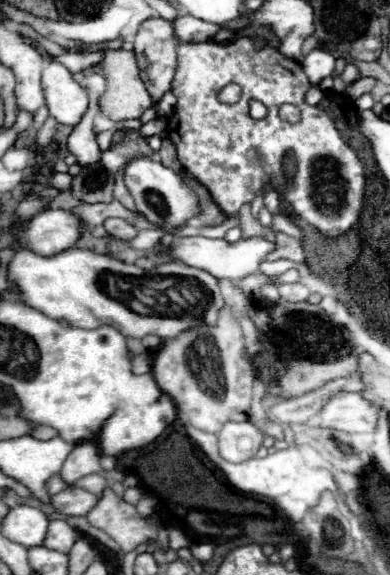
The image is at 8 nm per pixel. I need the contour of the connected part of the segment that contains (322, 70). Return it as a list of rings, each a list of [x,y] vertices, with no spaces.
[[[315,48],[315,50],[311,50],[311,52],[305,56],[305,60],[301,62],[301,66],[303,66],[303,70],[305,70],[305,74],[307,74],[307,78],[311,80],[313,86],[317,86],[323,78],[331,76],[331,72],[329,72],[329,70],[333,70],[331,58],[333,58],[333,56],[331,56],[327,50]]]

